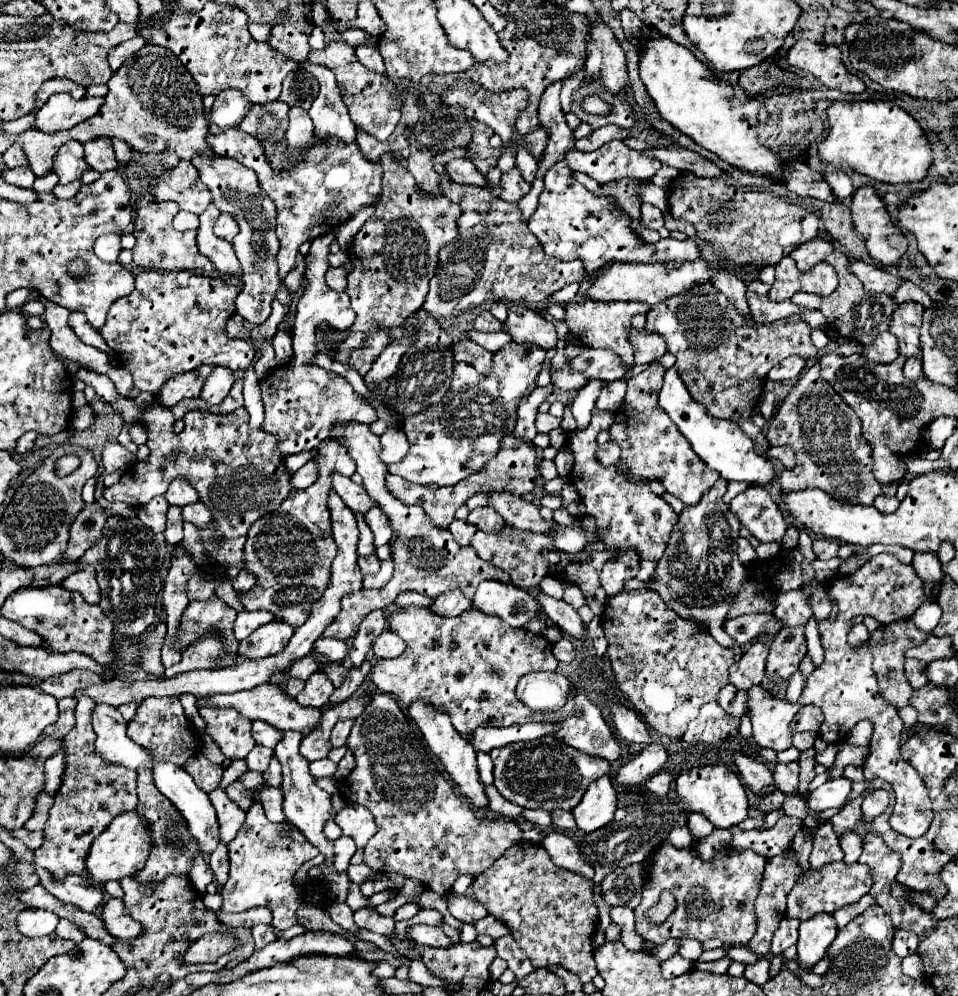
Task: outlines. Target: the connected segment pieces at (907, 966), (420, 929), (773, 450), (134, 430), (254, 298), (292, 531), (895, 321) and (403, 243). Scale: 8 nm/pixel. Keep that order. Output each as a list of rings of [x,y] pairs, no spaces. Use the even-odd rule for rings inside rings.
[[[914,953],[902,959],[902,971],[904,975],[912,977],[912,979],[920,979],[924,975],[924,967],[922,967],[922,959]]]
[[[414,925],[408,929],[408,935],[412,941],[430,945],[430,947],[450,947],[452,939],[440,929],[440,927],[428,927],[428,925]]]
[[[770,447],[768,451],[766,451],[766,459],[774,459],[776,463],[780,463],[780,465],[784,465],[784,467],[794,467],[794,455],[792,455],[792,451],[790,451],[790,447]]]
[[[132,423],[130,425],[130,437],[132,437],[132,441],[140,447],[140,445],[146,445],[146,431],[144,431],[144,427],[140,425],[140,423]]]
[[[202,153],[192,157],[190,161],[198,169],[200,181],[210,189],[212,203],[220,209],[220,213],[230,213],[240,227],[240,233],[232,241],[244,275],[244,287],[236,297],[236,313],[246,321],[260,325],[270,317],[270,303],[276,297],[276,289],[282,283],[282,279],[278,277],[278,261],[276,261],[280,249],[278,237],[274,233],[276,207],[272,199],[268,199],[268,195],[262,191],[256,173],[238,163],[236,159]]]
[[[338,437],[322,441],[312,461],[318,465],[316,483],[302,491],[292,491],[272,515],[260,517],[250,527],[242,565],[256,577],[256,585],[250,591],[238,593],[244,609],[270,611],[276,619],[290,623],[294,629],[306,623],[312,605],[324,595],[330,583],[330,563],[336,557],[328,511],[328,493],[332,489],[330,475],[332,471],[340,471],[350,477],[356,471],[354,459]]]
[[[900,303],[898,309],[892,313],[892,323],[888,331],[898,337],[898,349],[902,357],[914,355],[922,359],[922,351],[920,351],[922,313],[924,307],[918,303]]]
[[[382,155],[382,167],[380,209],[374,215],[390,215],[390,219],[368,219],[348,249],[352,271],[348,273],[346,293],[356,313],[352,331],[374,331],[364,351],[354,351],[352,357],[352,365],[360,375],[370,371],[374,359],[388,345],[388,337],[380,335],[380,327],[386,333],[390,327],[402,325],[408,315],[422,307],[428,283],[438,265],[438,251],[458,237],[460,207],[456,203],[444,195],[424,193],[412,175],[396,163],[394,155]],[[384,201],[390,203],[382,205]]]

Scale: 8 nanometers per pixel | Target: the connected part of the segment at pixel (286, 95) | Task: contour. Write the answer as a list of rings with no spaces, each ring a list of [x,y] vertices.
[[[296,71],[284,79],[282,93],[278,99],[288,103],[290,107],[300,105],[304,111],[308,111],[312,101],[316,99],[316,95],[318,95],[316,77],[308,71]]]

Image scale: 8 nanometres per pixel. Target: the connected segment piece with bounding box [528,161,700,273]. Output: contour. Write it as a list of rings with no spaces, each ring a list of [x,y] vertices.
[[[564,161],[548,169],[544,177],[544,191],[540,193],[538,209],[528,221],[528,229],[542,243],[546,255],[552,255],[560,261],[580,259],[588,273],[600,269],[612,259],[628,263],[684,263],[700,257],[692,239],[676,241],[668,237],[660,239],[656,245],[640,243],[640,239],[636,239],[636,235],[630,231],[630,219],[618,207],[614,207],[614,201],[586,191],[586,187],[572,179],[572,171]]]

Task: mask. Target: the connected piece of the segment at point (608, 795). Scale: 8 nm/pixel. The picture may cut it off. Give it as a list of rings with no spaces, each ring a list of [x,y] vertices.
[[[610,775],[600,777],[582,797],[582,803],[572,809],[576,827],[584,833],[596,831],[614,819],[616,811],[616,791],[612,787]]]

